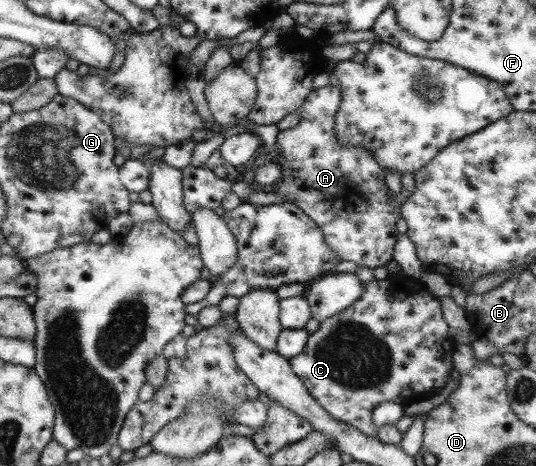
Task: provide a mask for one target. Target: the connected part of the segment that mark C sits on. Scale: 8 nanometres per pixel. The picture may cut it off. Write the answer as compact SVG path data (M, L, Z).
M400 275L364 282L364 293L360 299L320 322L318 329L307 338L304 349L287 359L290 371L326 413L368 437L375 437L376 427L371 415L376 405L398 401L398 397L436 395L453 369L452 354L458 344L441 316L440 303L427 291L417 290L415 280Z

